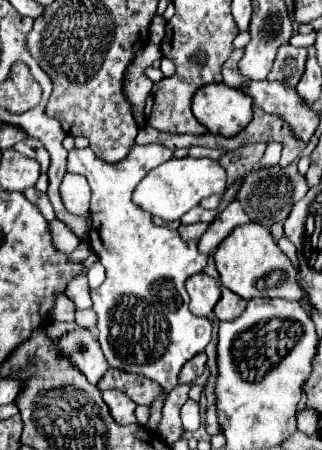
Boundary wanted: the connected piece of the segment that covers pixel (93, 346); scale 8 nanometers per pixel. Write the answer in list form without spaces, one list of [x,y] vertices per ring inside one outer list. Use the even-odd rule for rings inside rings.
[[[78,326],[74,332],[56,340],[56,346],[68,356],[68,360],[72,360],[72,364],[76,364],[76,368],[88,376],[92,384],[98,384],[98,380],[110,368],[96,336],[86,328]]]

